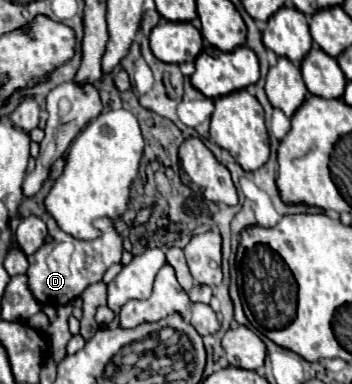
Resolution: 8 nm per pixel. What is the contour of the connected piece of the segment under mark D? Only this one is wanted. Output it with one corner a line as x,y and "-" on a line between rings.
48,218
48,232
54,238
54,242
44,244
36,254
32,254
28,258
30,268
26,272
28,276
28,288
34,296
36,302
40,302
42,306
64,306
68,302
72,302
74,298
78,298
90,284
100,282
104,272
120,262
120,246
122,246
122,238
116,234
114,230
114,222
108,224
108,220
96,220
96,228
100,228
102,236
90,242
84,240
76,240
64,232
60,232
60,228
56,228
56,222
52,218

